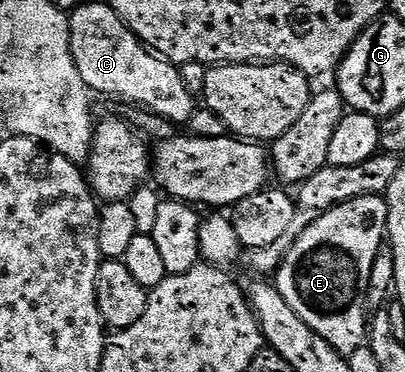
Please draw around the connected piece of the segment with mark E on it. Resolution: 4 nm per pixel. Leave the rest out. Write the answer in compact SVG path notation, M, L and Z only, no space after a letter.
M361 195L347 203L336 205L328 213L324 213L304 233L298 235L298 240L290 245L290 251L282 259L276 272L276 286L278 292L292 305L300 321L308 325L336 353L350 356L356 353L368 339L368 304L366 294L368 293L368 281L372 277L372 261L376 261L376 253L387 238L386 222L388 221L388 205L385 198L380 195Z

